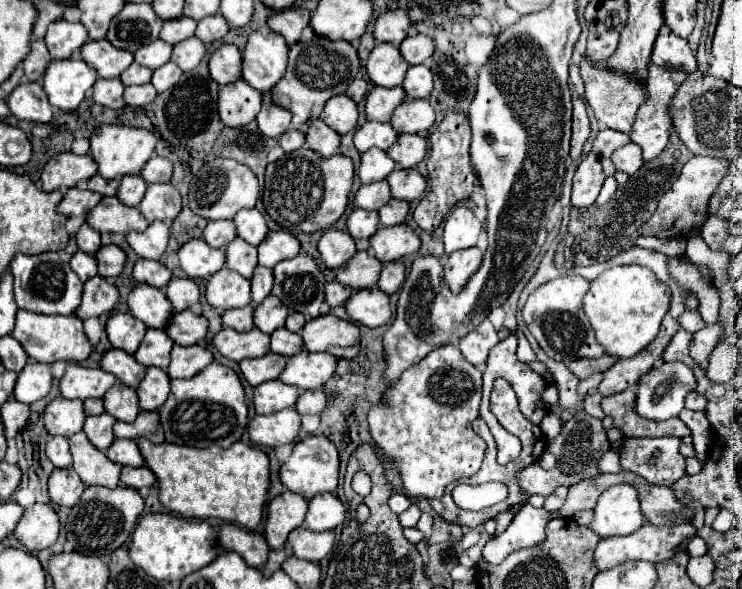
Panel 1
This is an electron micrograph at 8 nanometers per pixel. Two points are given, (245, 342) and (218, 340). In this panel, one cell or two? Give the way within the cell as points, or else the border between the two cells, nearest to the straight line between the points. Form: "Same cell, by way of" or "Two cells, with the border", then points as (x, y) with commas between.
Same cell, by way of (234, 345)

